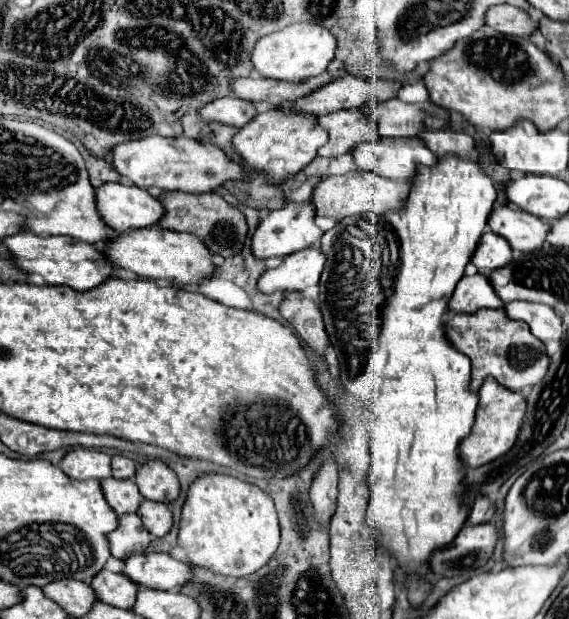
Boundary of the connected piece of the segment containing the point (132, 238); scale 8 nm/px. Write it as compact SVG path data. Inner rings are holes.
M160 226L146 230L130 230L128 234L120 234L112 238L108 250L110 250L110 258L114 258L114 266L132 270L140 278L166 282L176 288L200 284L202 280L212 278L216 270L216 264L212 260L214 254L206 248L206 244L200 238L196 238L194 234L172 232Z

